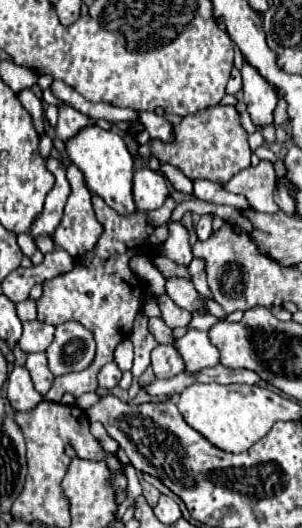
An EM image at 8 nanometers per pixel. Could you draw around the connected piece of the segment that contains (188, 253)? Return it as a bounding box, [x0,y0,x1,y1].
[164,221,192,265]

